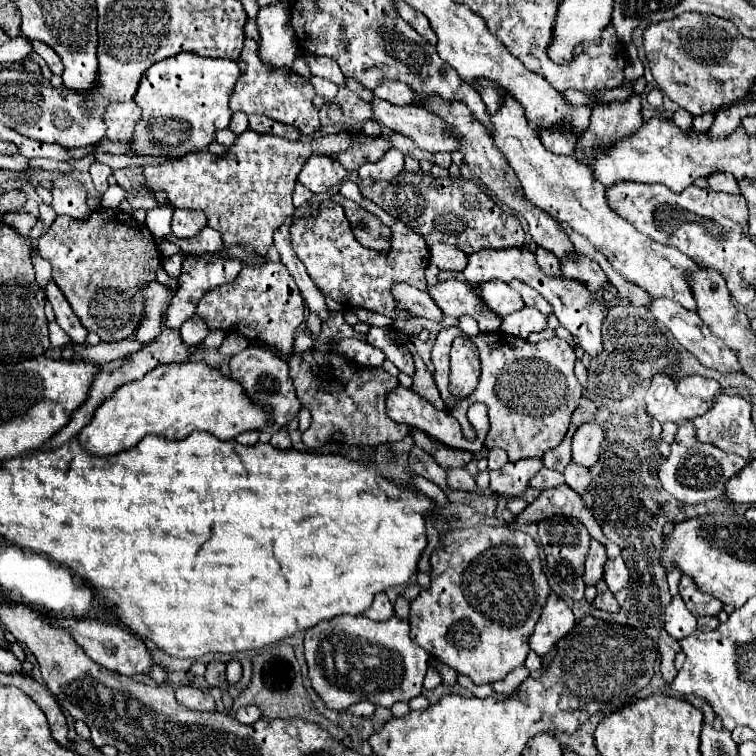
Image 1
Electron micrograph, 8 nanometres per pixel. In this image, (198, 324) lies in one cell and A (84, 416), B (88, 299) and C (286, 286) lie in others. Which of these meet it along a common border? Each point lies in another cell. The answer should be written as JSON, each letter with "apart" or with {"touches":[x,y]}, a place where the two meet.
{"A":{"touches":[184,341]},"B":"apart","C":{"touches":[204,320]}}

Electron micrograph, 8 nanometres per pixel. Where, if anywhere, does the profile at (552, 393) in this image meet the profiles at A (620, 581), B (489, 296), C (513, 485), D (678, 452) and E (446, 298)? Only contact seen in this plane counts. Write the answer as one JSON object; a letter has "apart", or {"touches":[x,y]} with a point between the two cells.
{"A":"apart","B":"apart","C":{"touches":[525,458]},"D":"apart","E":{"touches":[489,332]}}

